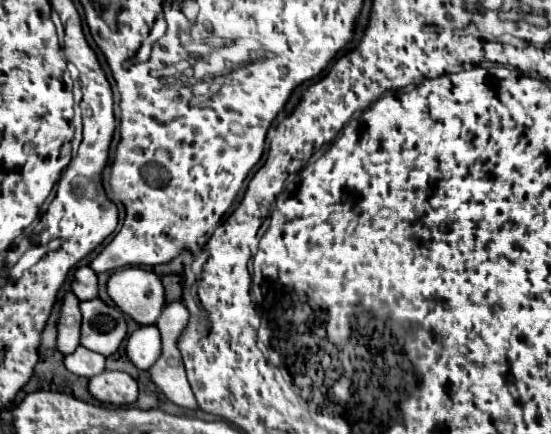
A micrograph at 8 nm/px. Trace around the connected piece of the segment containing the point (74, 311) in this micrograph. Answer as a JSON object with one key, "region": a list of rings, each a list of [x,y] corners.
{"region":[[[67,292],[63,298],[59,318],[59,338],[57,338],[57,346],[63,354],[73,354],[73,350],[79,346],[79,330],[81,330],[79,300],[73,292]]]}

